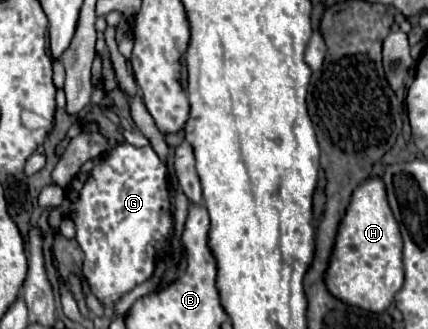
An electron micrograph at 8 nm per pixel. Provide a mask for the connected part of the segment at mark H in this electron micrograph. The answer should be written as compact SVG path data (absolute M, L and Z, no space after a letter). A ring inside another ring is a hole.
M369 179L361 183L347 205L347 211L339 223L329 267L325 271L325 285L329 293L347 305L357 305L365 311L381 313L393 301L397 289L403 285L401 265L401 233L399 225L387 203L383 181Z

